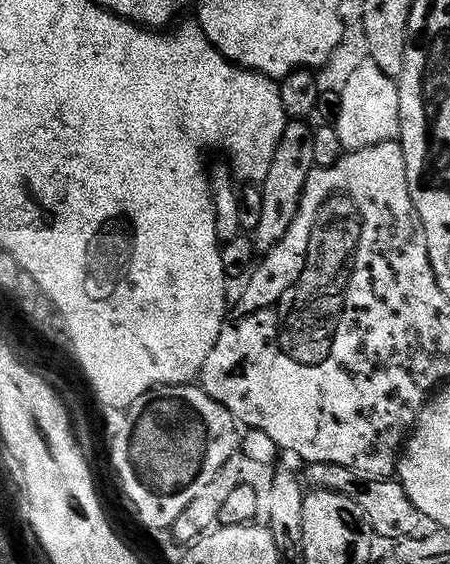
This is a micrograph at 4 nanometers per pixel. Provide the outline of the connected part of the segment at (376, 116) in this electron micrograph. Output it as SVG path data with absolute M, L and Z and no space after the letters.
M367 57L361 61L339 95L341 101L335 129L344 150L361 151L377 143L390 142L400 134L401 110L397 84L375 65L373 59Z

